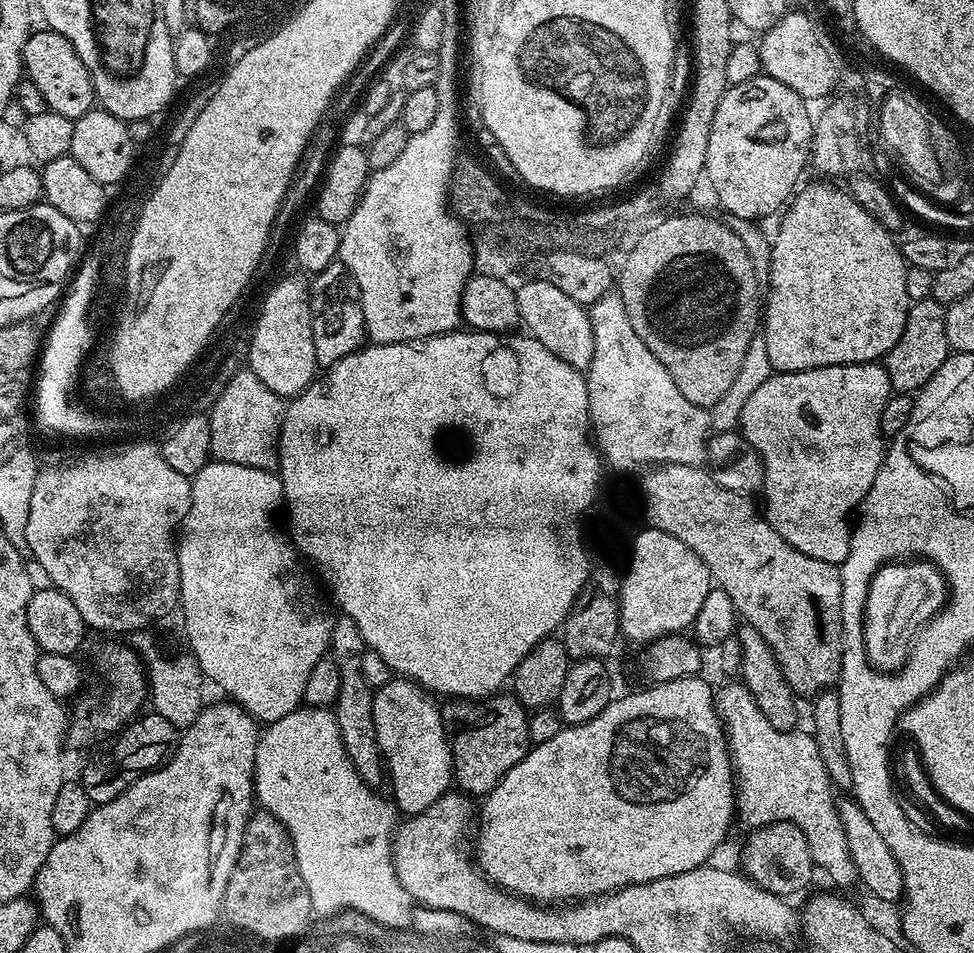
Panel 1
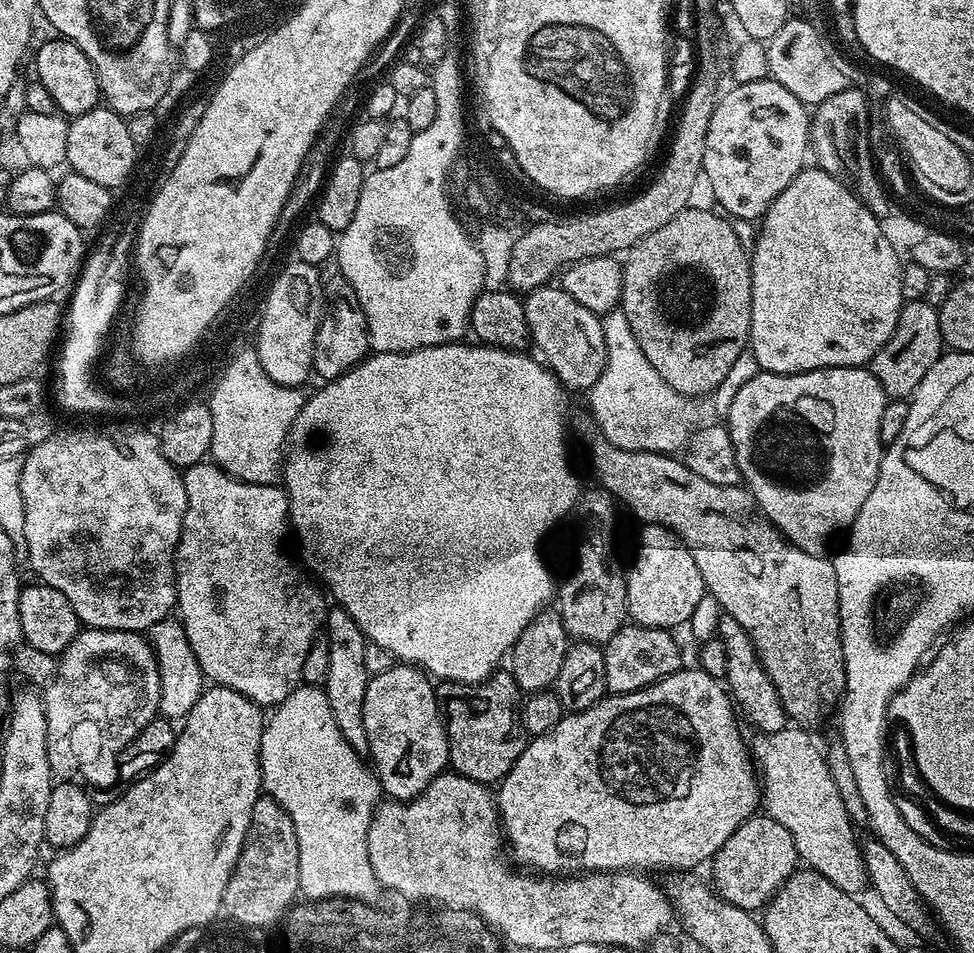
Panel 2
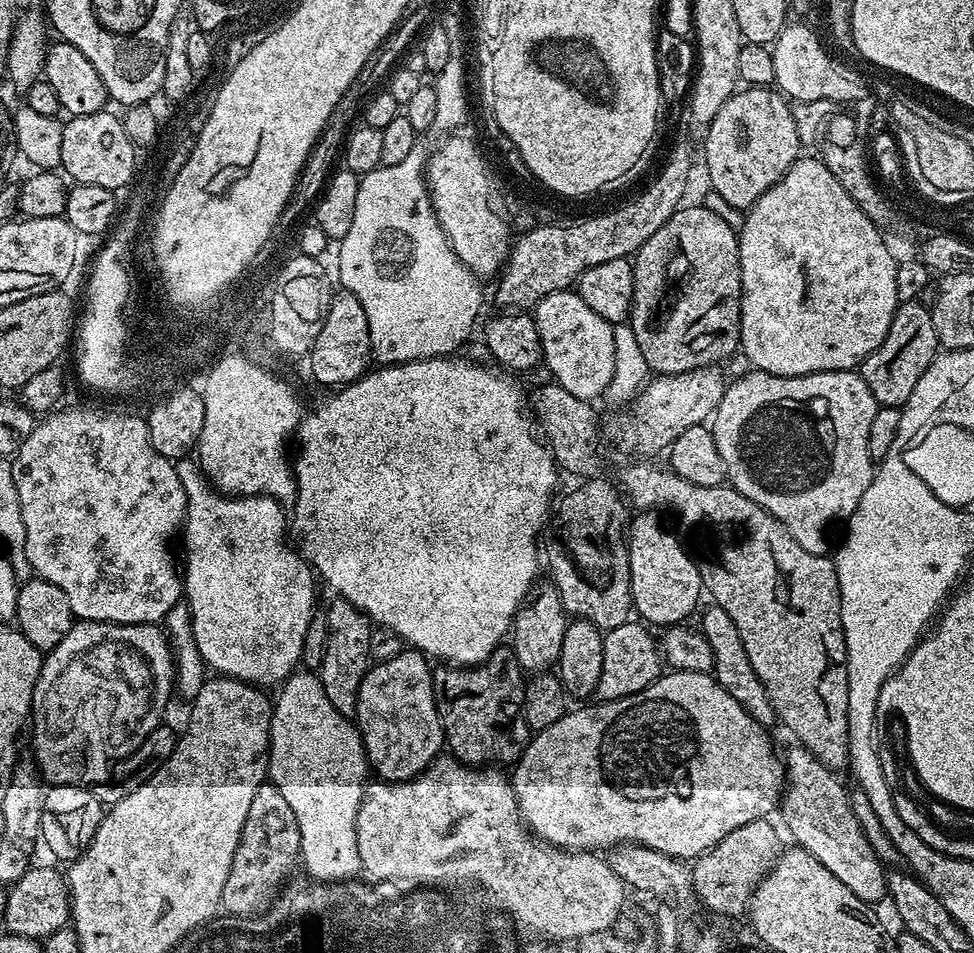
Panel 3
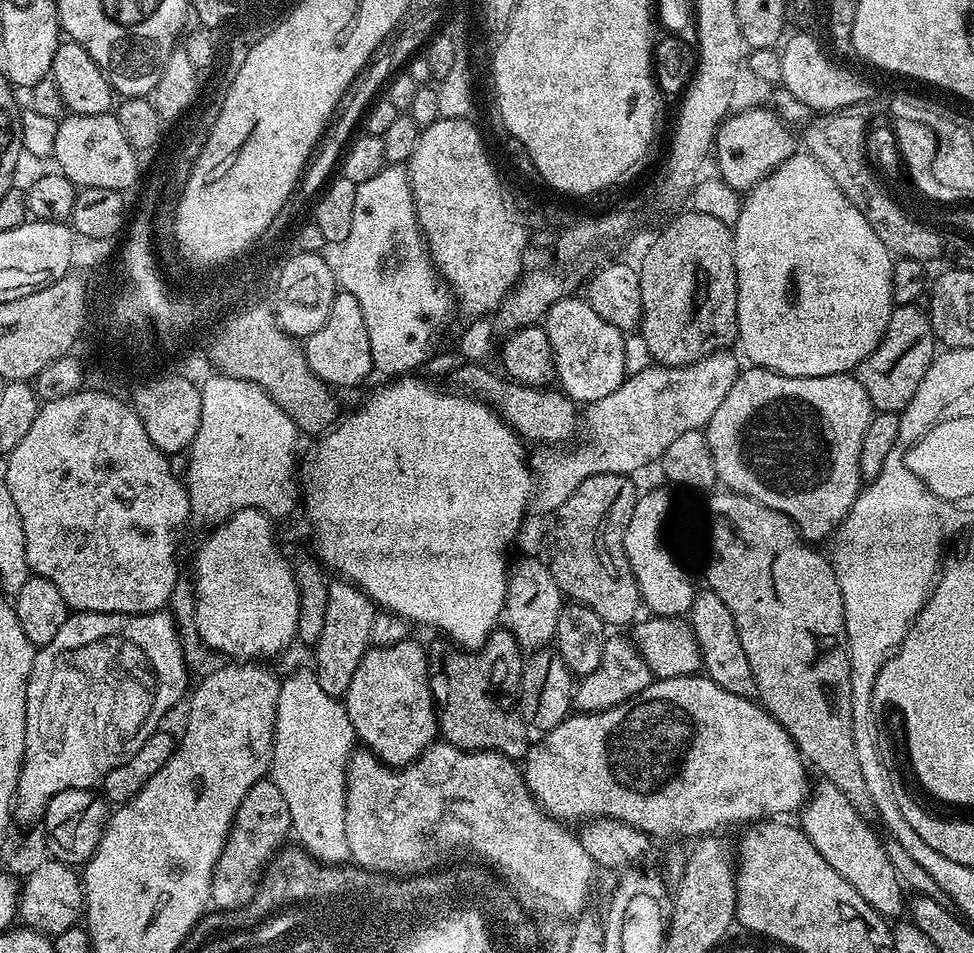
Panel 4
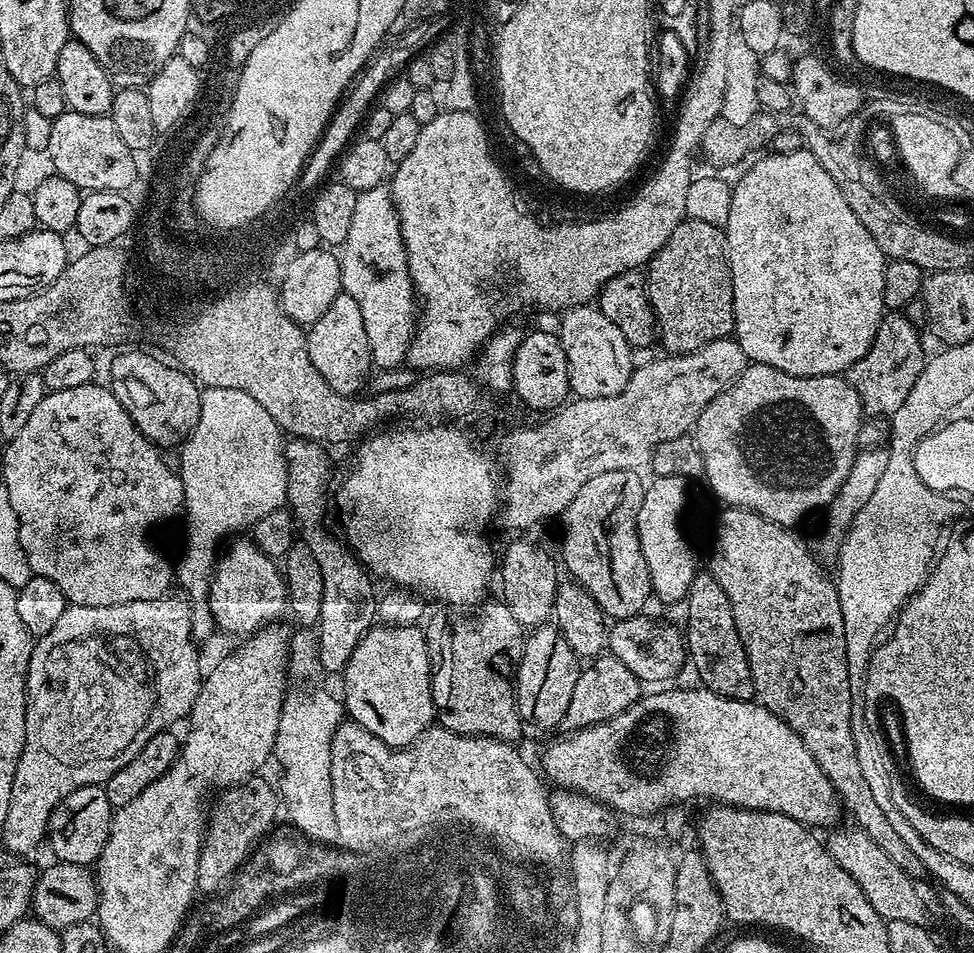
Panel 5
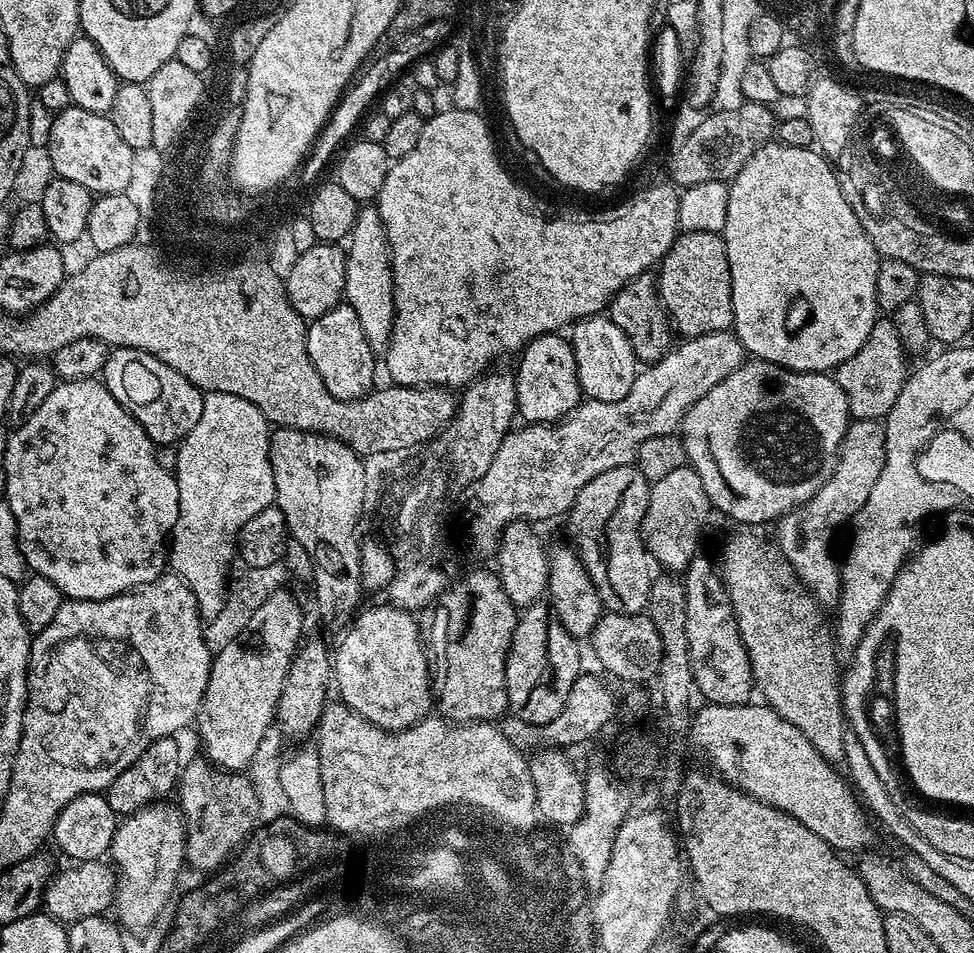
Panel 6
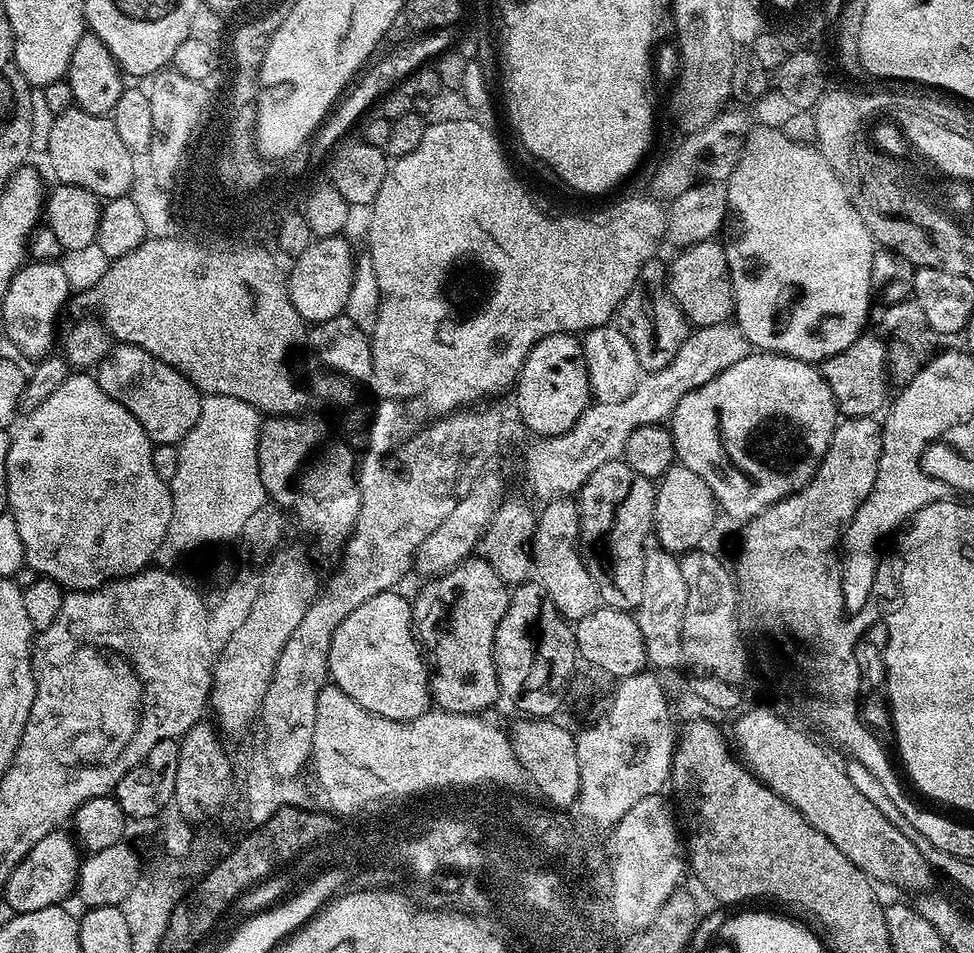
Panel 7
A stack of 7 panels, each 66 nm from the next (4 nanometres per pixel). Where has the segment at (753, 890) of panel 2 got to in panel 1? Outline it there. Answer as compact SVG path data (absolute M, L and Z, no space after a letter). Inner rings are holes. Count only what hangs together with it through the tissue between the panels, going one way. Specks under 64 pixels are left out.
M779 820L764 828L751 829L747 834L742 872L748 879L768 889L770 894L785 898L792 898L795 892L802 891L811 882L814 865L810 846L806 842L806 834L802 834L798 826L788 820Z

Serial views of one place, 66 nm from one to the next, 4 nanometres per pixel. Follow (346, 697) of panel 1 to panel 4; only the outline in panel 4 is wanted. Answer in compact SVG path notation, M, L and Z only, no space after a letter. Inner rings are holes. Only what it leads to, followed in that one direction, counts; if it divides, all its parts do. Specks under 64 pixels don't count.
M343 578L333 579L328 585L328 592L325 626L314 645L314 671L326 694L343 698L348 693L350 678L354 678L354 670L358 670L358 662L362 662L372 644L370 626L374 626L378 608L362 589Z

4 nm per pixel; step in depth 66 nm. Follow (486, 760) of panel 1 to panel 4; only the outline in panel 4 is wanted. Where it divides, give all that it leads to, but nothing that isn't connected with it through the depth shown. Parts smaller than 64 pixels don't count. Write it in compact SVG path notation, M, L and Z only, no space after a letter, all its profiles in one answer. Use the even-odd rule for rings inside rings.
M497 630L481 648L456 650L444 660L444 672L433 671L430 676L432 703L436 706L438 732L447 743L464 752L500 752L514 761L528 755L530 729L517 709L520 677L524 672L526 656L511 631Z

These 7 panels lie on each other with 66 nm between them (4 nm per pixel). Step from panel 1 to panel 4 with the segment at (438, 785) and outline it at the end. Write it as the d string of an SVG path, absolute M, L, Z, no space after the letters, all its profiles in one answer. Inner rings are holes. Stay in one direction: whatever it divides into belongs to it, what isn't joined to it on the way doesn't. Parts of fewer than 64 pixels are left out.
M409 638L394 646L369 647L362 662L358 662L358 670L354 670L354 678L350 678L348 693L342 698L357 741L393 768L414 763L438 736L428 656L414 640Z

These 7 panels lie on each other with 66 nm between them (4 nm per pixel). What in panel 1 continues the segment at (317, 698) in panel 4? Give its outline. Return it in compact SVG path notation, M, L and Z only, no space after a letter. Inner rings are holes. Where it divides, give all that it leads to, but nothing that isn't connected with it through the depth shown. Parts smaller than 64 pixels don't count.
M301 706L295 708L290 714L286 714L286 718L278 718L260 732L260 741L256 744L254 796L263 811L268 812L271 816L277 816L284 823L284 828L288 831L288 838L292 842L292 849L296 855L298 870L302 874L302 882L306 882L306 890L310 890L313 913L324 918L332 918L337 915L335 912L344 912L349 908L349 913L361 912L374 922L384 924L388 928L407 929L408 923L412 920L414 901L412 895L402 886L402 882L398 882L396 871L392 865L392 837L394 835L392 812L394 813L394 808L387 799L384 801L382 797L375 796L372 792L375 791L369 785L364 784L362 778L358 778L358 770L354 770L354 766L350 762L350 758L346 754L346 746L342 746L342 734L336 725L335 711L329 710L327 707Z

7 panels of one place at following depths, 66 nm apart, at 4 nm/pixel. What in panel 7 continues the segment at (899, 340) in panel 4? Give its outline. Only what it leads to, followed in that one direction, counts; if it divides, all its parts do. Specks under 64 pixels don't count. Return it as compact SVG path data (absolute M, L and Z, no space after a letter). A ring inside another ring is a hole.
M865 330L854 343L846 346L846 350L842 350L842 354L834 354L829 360L823 361L819 370L834 394L837 409L845 417L876 416L885 411L890 400L888 344L885 338L883 340L875 336L872 330Z

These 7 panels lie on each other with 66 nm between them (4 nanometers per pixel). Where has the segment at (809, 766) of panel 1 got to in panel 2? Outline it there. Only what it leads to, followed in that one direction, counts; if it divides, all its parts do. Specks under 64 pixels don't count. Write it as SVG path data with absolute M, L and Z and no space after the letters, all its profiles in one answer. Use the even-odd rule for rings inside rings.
M792 726L782 732L761 732L750 740L752 759L758 769L758 775L762 781L762 808L770 818L782 822L786 830L794 838L794 846L798 850L801 861L808 860L807 867L813 872L822 874L838 890L860 894L863 888L869 887L868 875L864 859L860 853L861 841L856 841L857 829L852 820L847 816L846 807L842 804L841 795L831 778L827 768L825 753L822 748L812 741L811 731L800 726Z

